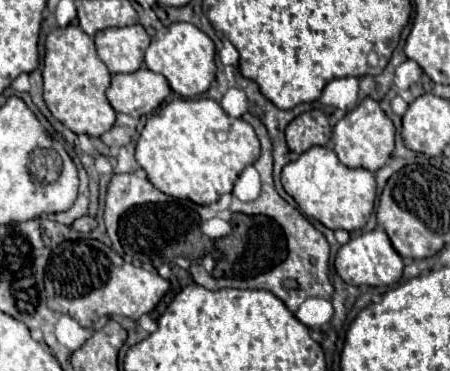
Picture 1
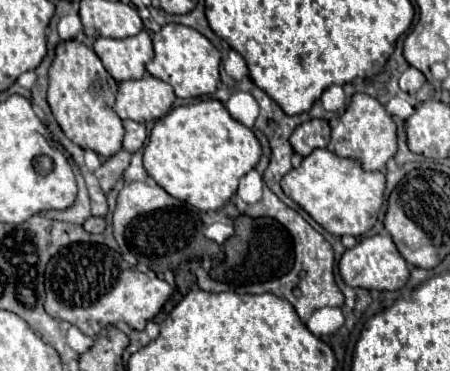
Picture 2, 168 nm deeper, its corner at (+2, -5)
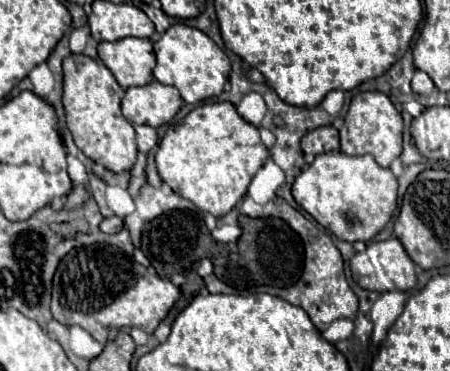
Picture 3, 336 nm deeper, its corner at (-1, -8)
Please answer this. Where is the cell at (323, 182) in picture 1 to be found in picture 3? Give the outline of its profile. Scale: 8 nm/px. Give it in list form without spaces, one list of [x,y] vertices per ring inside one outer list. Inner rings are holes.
[[[325,152],[297,176],[293,198],[339,240],[369,242],[385,228],[397,210],[397,178],[389,168],[381,168],[369,154],[347,156],[343,152]]]

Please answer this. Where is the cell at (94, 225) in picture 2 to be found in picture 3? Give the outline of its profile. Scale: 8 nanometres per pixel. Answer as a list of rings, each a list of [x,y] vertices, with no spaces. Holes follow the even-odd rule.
[[[111,216],[111,218],[105,218],[105,220],[101,222],[101,230],[107,232],[107,234],[115,234],[115,232],[119,232],[121,228],[123,228],[123,220],[121,220],[119,216]]]

